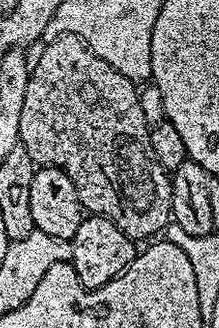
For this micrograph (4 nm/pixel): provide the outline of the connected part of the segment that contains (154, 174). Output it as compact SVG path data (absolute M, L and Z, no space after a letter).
M60 34L59 37L46 41L44 44L46 46L42 48L37 63L34 61L29 71L27 93L23 95L23 112L19 112L20 149L24 150L26 156L38 167L54 166L67 172L67 176L71 176L71 184L75 184L75 192L81 201L82 211L98 218L111 220L111 224L115 224L115 228L119 228L119 232L123 232L128 238L134 240L149 237L152 239L154 236L160 235L171 221L173 187L170 175L161 167L159 160L155 160L155 151L151 148L151 136L149 135L151 123L143 116L138 83L123 76L123 72L115 72L115 68L111 68L111 64L107 64L107 60L99 60L99 56L95 56L95 52L91 52L89 45L83 40L79 40L79 36Z

